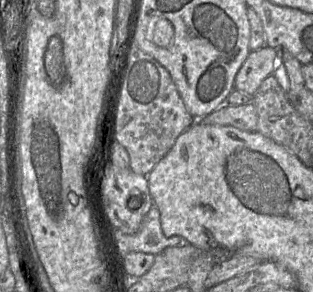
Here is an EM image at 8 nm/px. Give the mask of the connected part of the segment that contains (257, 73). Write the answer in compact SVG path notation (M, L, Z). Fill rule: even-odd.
M265 46L250 51L234 80L234 89L253 97L262 81L272 75L277 64L277 49Z

